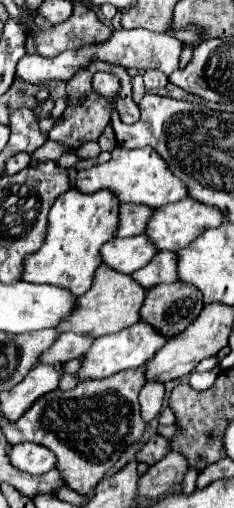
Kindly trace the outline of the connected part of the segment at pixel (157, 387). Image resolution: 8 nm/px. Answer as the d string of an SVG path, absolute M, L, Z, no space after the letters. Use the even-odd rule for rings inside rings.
M146 382L142 392L140 392L140 406L142 406L142 416L145 422L150 422L152 418L158 416L166 396L166 386L162 382Z

